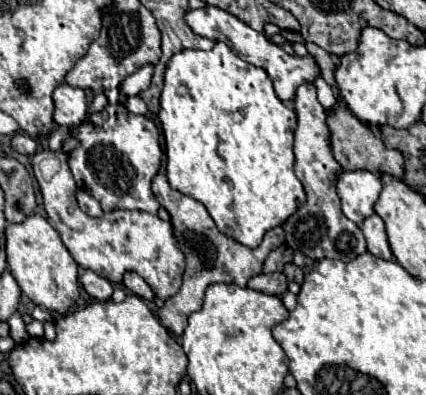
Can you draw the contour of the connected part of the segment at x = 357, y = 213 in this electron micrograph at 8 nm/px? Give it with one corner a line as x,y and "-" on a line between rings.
342,171
338,179
338,197
342,201
342,213
350,217
356,225
360,225
364,219
368,219
374,213
374,203
382,191
380,175
370,173
370,171

